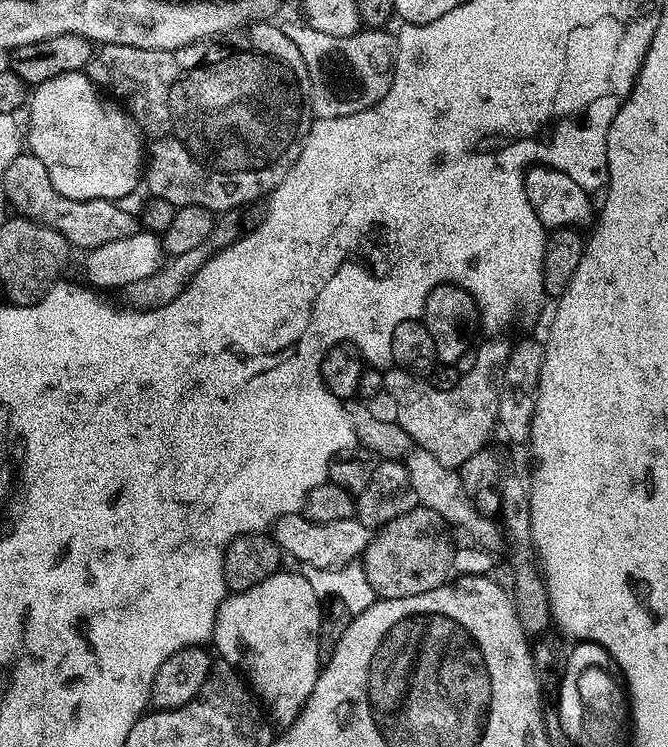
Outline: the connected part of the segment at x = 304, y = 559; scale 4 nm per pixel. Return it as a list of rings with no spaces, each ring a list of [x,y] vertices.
[[[303,514],[281,516],[274,525],[274,539],[285,557],[293,556],[300,566],[309,568],[335,569],[342,568],[346,564],[359,561],[367,550],[368,544],[373,539],[373,533],[361,520],[355,518],[346,522],[310,522]]]

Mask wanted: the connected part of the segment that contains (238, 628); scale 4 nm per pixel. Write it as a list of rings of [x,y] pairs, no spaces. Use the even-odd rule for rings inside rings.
[[[296,570],[278,571],[258,586],[252,586],[250,590],[225,595],[216,615],[211,643],[216,644],[215,651],[219,659],[231,664],[244,677],[255,699],[262,705],[267,719],[277,729],[287,730],[298,718],[314,690],[314,682],[320,677],[322,661],[318,654],[318,646],[321,615],[322,600],[316,596],[306,578]]]

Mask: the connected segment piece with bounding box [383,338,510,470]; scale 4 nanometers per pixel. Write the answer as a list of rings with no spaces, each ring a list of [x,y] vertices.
[[[488,338],[475,349],[476,361],[468,372],[461,375],[460,381],[452,390],[436,390],[427,379],[404,368],[389,367],[383,373],[383,391],[398,402],[396,422],[406,430],[413,445],[438,458],[442,466],[459,470],[462,462],[478,450],[482,450],[488,439],[498,428],[498,373],[508,361],[510,344],[500,338]]]

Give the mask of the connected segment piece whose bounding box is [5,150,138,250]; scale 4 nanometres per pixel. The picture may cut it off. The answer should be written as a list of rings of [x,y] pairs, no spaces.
[[[28,150],[22,151],[6,169],[5,198],[19,215],[58,230],[76,250],[106,246],[106,242],[118,242],[118,238],[138,231],[137,217],[118,210],[115,200],[71,200],[58,194],[50,182],[50,174],[46,174],[46,166]]]

